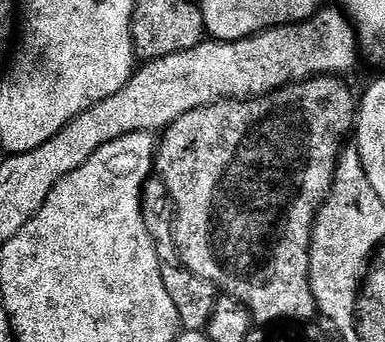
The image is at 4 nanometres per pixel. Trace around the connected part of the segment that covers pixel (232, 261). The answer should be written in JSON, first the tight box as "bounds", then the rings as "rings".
{"bounds":[155,74,357,323],"rings":[[[320,74],[318,78],[307,78],[303,82],[293,82],[258,98],[242,100],[224,100],[208,106],[197,108],[193,112],[185,112],[181,120],[162,131],[155,151],[155,170],[157,177],[163,181],[175,207],[175,247],[180,260],[193,272],[193,276],[201,276],[201,280],[209,280],[216,291],[226,297],[236,298],[251,314],[256,323],[275,322],[278,318],[311,318],[316,317],[315,297],[311,291],[309,280],[309,256],[311,255],[311,233],[315,227],[315,217],[326,200],[331,186],[335,182],[335,169],[339,163],[339,155],[344,149],[343,137],[352,133],[357,117],[357,94],[343,83],[339,76]]]}

